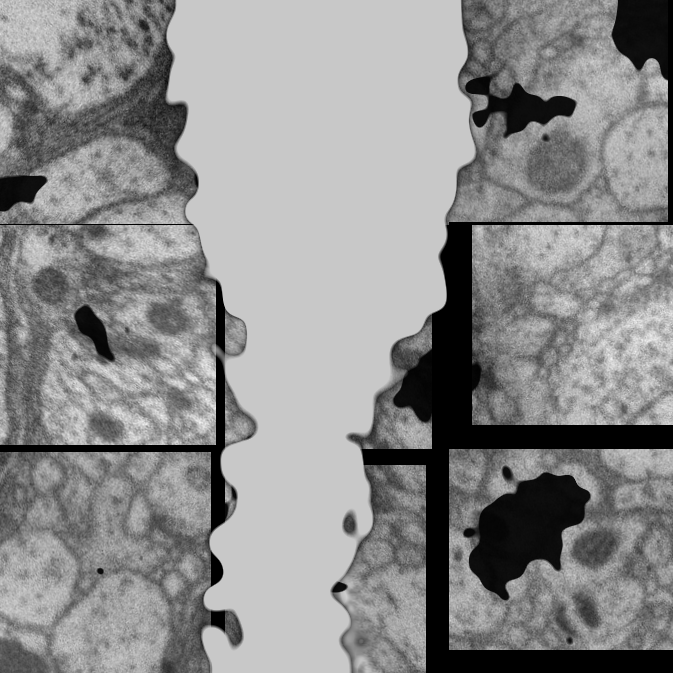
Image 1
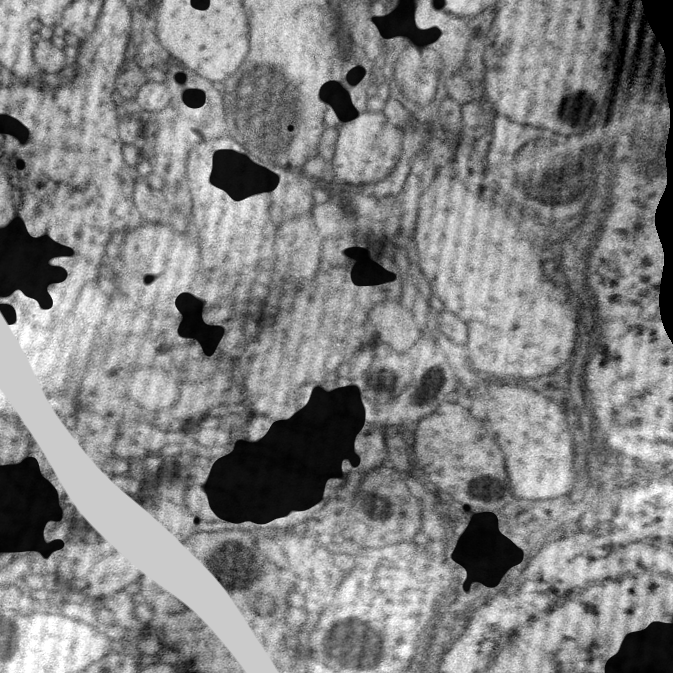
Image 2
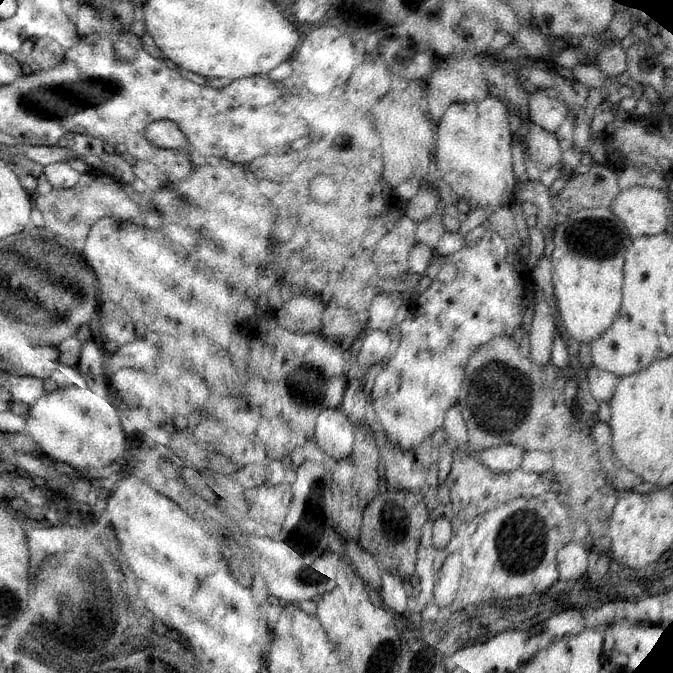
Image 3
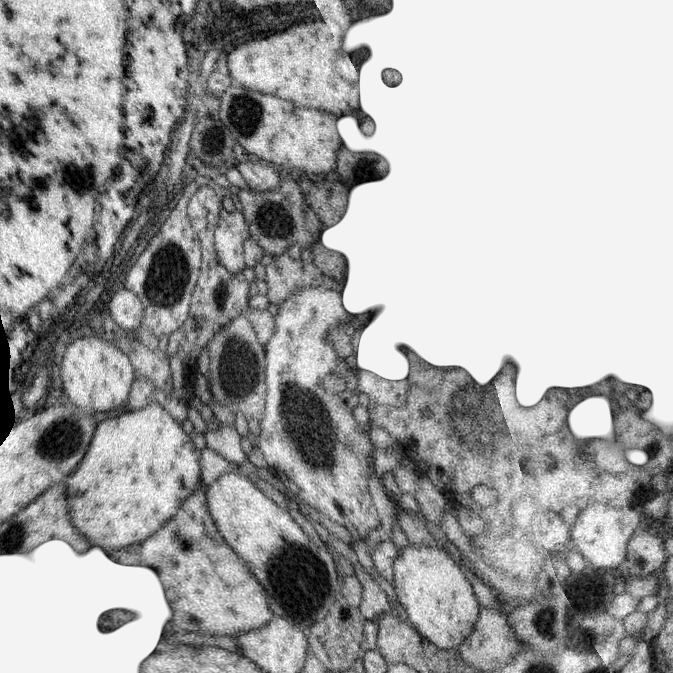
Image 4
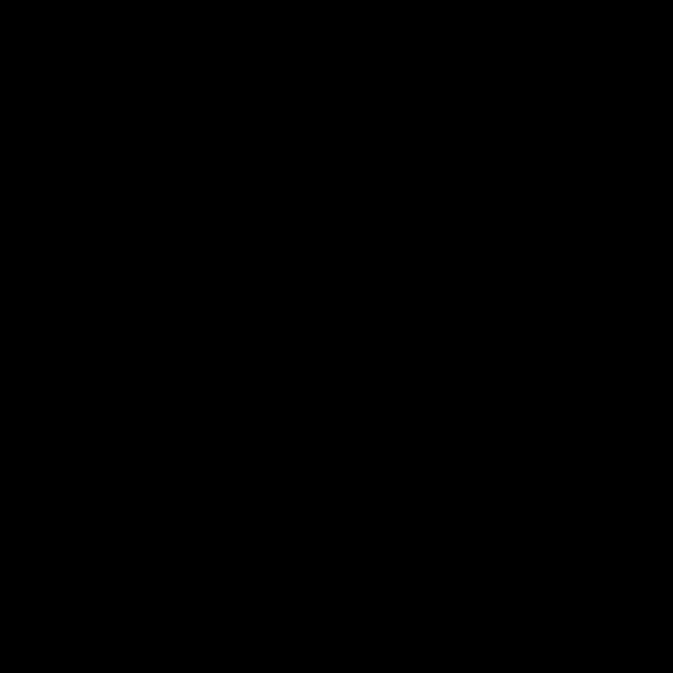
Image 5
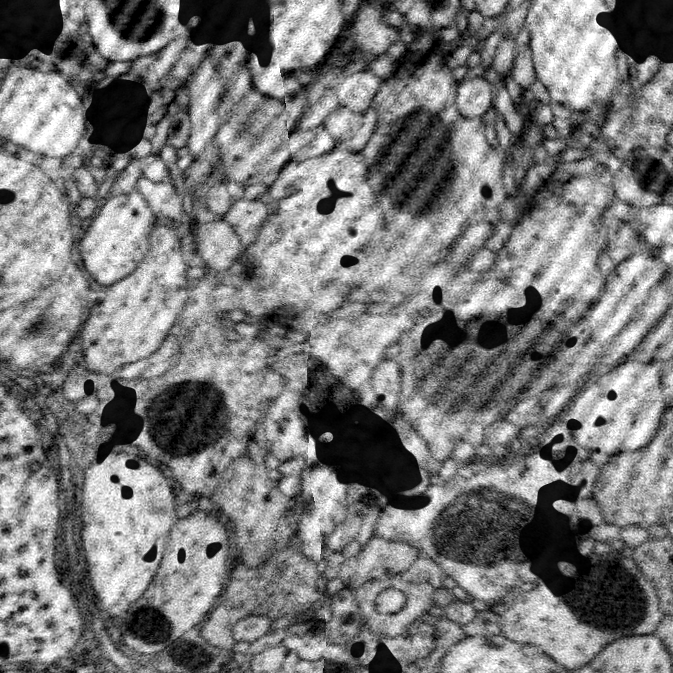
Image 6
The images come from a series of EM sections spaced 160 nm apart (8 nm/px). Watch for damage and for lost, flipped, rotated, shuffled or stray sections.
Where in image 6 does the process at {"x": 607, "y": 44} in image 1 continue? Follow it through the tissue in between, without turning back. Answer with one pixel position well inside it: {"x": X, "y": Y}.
{"x": 258, "y": 136}

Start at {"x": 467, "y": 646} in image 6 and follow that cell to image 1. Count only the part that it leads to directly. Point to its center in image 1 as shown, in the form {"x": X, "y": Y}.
{"x": 114, "y": 638}

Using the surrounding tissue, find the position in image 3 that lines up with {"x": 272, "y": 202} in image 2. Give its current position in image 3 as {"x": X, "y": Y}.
{"x": 139, "y": 312}

